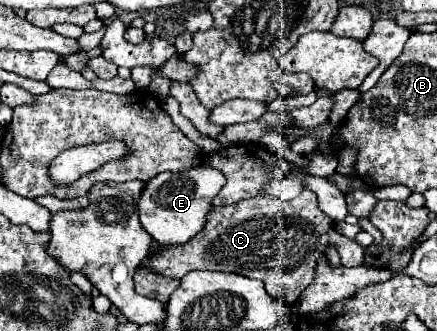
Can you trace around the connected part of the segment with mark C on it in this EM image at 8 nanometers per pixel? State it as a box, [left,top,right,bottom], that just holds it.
[148,188,364,306]

